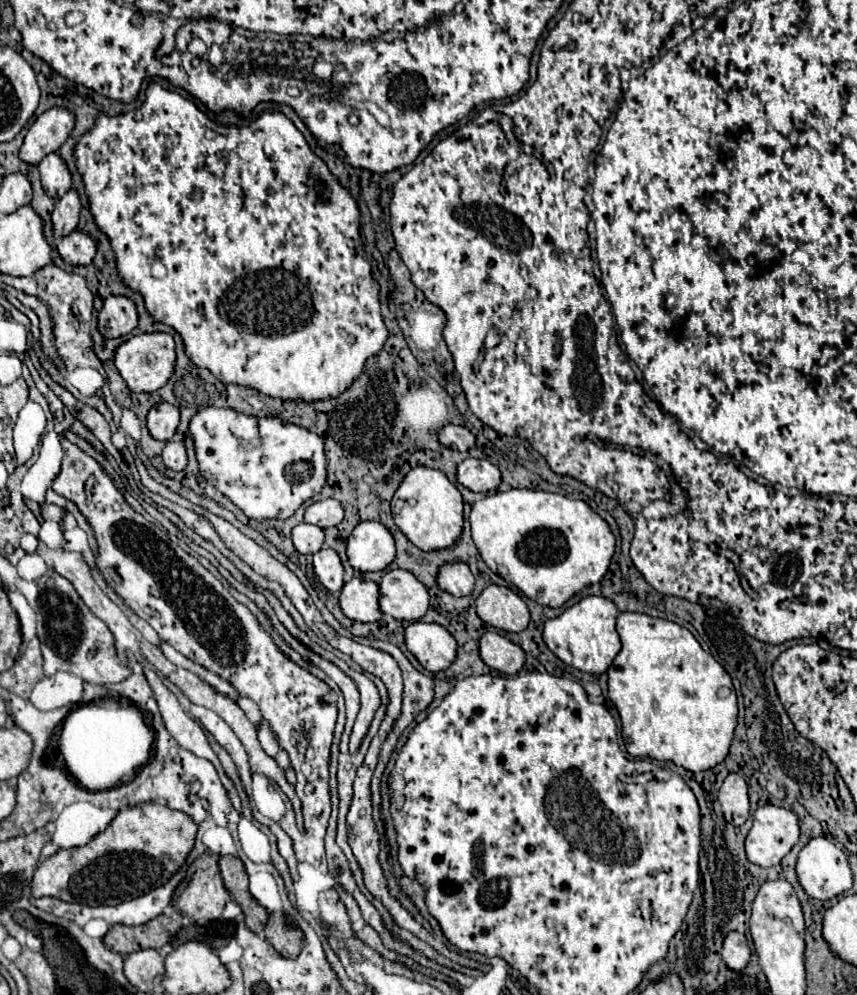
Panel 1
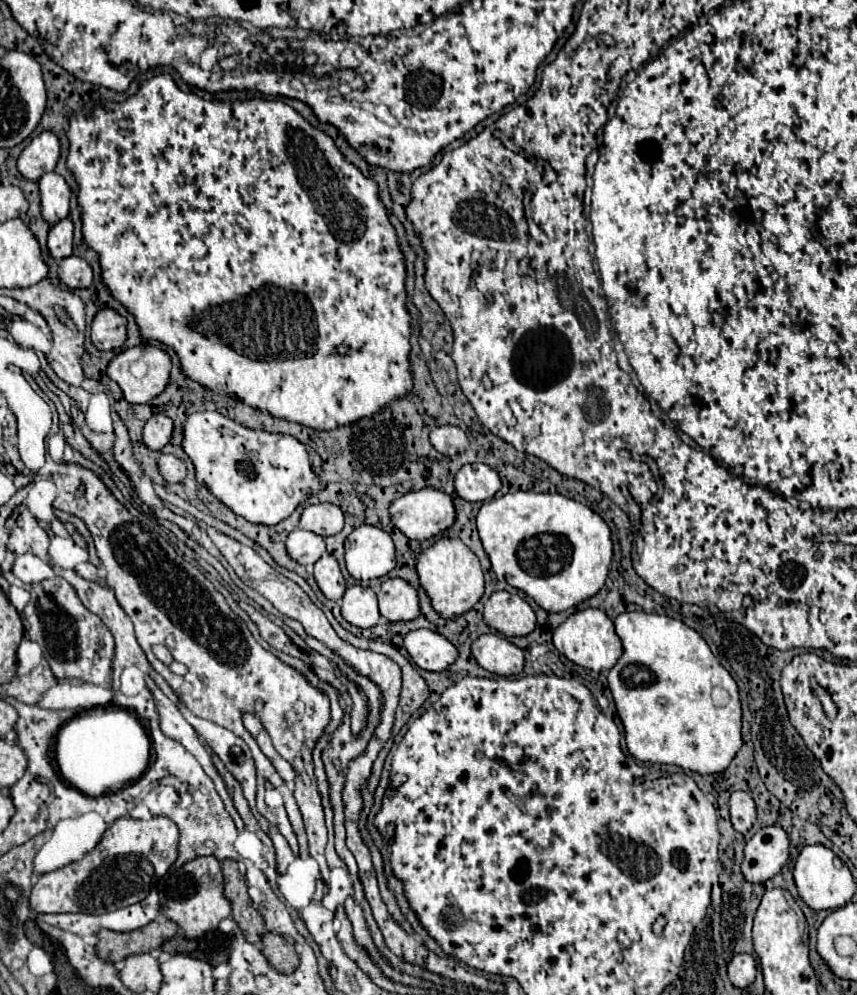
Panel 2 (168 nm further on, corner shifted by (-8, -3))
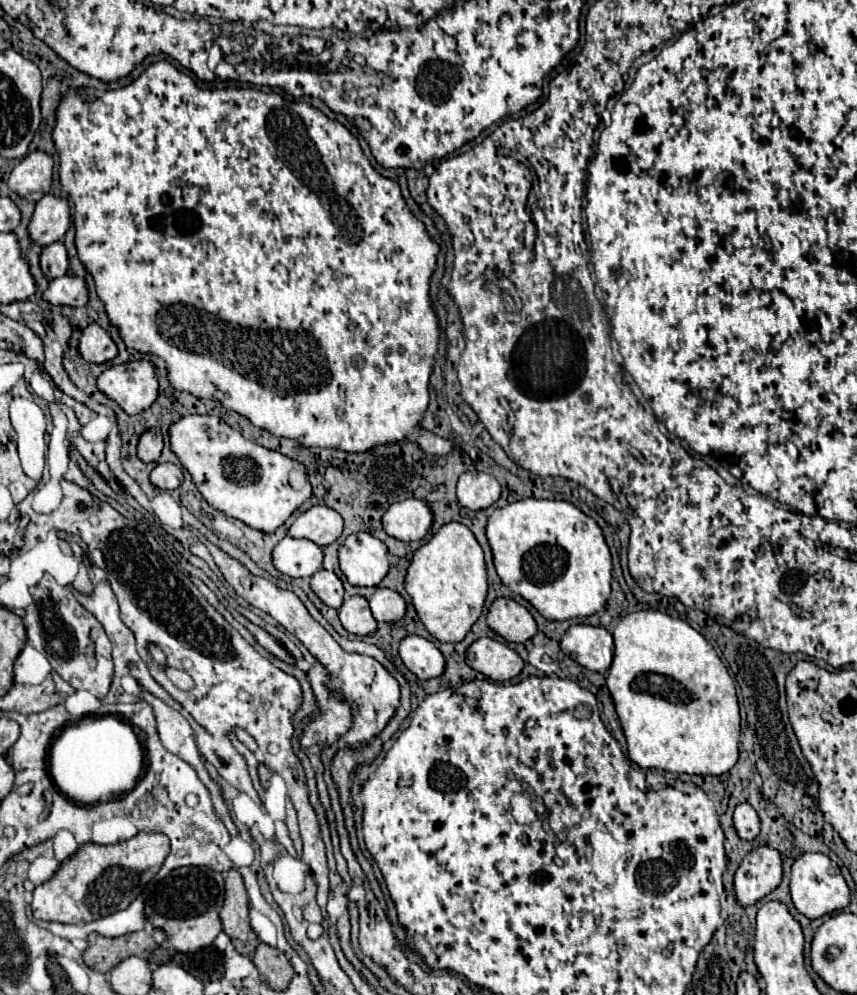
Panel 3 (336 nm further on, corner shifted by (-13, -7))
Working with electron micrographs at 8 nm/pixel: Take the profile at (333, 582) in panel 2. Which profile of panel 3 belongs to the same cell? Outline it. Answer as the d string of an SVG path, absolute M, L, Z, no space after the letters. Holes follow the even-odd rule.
M320 569L312 581L310 581L310 589L320 597L320 601L332 609L338 609L342 605L342 597L344 597L344 587L342 581L326 569Z

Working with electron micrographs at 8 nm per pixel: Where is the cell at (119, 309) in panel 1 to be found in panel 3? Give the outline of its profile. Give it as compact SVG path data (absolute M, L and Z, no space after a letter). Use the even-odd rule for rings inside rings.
M90 323L82 331L82 335L78 339L78 351L90 363L106 363L106 361L114 359L118 353L114 341L98 323Z

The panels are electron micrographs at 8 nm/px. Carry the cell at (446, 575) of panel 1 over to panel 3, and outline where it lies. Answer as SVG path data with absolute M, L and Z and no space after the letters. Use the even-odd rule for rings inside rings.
M458 521L442 525L432 539L414 553L406 571L404 587L412 597L420 621L434 639L440 643L462 641L478 621L488 591L484 553L474 533Z

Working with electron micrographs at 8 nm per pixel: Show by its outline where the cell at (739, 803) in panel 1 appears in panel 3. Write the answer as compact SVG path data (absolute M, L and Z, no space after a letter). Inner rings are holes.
M740 803L734 811L734 827L738 831L740 839L752 841L758 833L760 833L760 821L756 811L752 809L752 805L748 803Z

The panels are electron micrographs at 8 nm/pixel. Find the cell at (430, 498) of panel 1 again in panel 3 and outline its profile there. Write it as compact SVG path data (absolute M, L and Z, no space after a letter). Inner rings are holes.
M420 499L394 503L382 517L382 529L404 543L420 541L432 527L432 511Z

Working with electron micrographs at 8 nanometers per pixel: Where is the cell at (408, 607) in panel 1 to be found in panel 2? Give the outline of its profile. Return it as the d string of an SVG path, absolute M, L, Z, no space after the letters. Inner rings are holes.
M387 579L379 593L379 611L389 621L411 621L421 615L417 589L405 579Z

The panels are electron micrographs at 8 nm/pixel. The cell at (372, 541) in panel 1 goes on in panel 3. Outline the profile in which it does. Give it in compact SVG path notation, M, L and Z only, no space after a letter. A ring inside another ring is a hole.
M366 531L348 535L338 549L338 565L350 585L376 587L388 573L386 545Z

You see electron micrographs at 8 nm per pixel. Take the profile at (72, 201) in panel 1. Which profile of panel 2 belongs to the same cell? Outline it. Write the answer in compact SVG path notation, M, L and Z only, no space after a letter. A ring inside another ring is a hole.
M65 217L51 227L47 245L49 245L49 251L55 259L63 259L63 257L71 255L71 247L73 247L73 221L71 221L71 217Z

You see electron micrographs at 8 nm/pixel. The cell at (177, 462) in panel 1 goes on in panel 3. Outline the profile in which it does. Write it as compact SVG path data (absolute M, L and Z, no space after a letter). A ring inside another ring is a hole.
M158 463L150 473L150 483L158 489L176 489L180 487L182 479L182 469L172 463Z

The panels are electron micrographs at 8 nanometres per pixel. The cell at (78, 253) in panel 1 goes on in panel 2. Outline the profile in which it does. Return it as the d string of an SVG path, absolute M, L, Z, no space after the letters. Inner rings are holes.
M69 255L59 261L59 279L71 289L89 287L93 279L93 269L83 257Z

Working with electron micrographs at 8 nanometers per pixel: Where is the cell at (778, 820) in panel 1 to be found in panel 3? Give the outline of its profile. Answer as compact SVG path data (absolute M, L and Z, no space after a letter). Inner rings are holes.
M768 845L752 849L734 873L736 901L742 907L754 905L772 893L782 881L780 853Z

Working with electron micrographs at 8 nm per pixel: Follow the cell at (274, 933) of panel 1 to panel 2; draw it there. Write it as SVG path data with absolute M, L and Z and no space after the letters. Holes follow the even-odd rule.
M267 933L263 937L263 953L269 963L283 973L293 973L299 967L299 955L293 943L287 943L281 935Z

